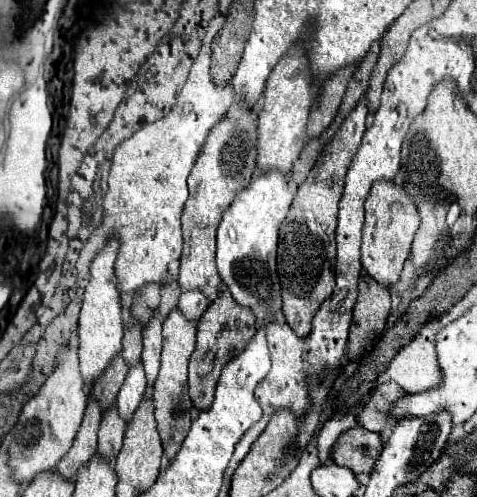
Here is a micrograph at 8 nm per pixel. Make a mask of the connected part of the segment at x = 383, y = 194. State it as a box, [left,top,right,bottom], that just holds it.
[361,181,419,285]

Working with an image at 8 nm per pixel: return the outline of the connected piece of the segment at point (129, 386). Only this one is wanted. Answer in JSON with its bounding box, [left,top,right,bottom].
[117,363,145,421]

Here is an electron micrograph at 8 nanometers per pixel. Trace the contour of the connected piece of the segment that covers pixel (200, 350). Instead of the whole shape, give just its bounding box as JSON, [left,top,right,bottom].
[189,287,255,411]

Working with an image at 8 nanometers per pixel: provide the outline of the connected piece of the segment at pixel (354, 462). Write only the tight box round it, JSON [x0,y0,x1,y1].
[331,425,383,473]

